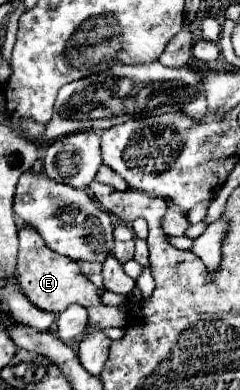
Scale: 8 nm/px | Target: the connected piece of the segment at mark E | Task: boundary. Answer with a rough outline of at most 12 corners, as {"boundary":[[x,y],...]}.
{"boundary":[[19,230],[17,280],[49,312],[91,306],[89,324],[125,326],[79,266]]}

